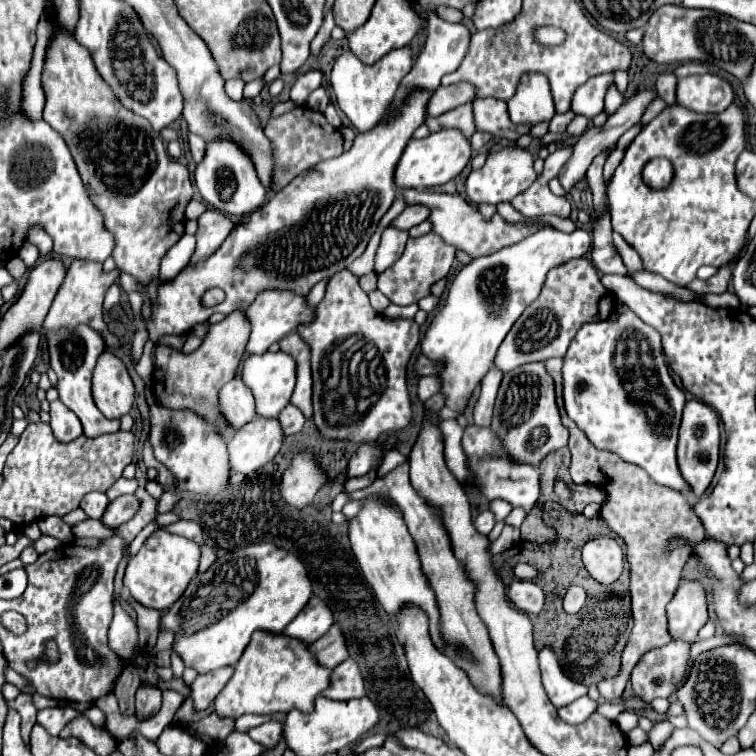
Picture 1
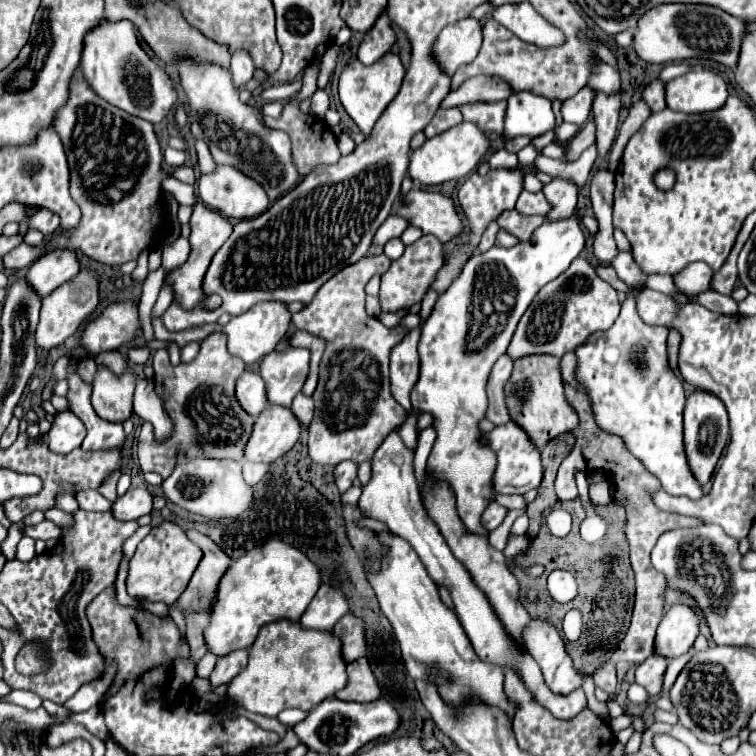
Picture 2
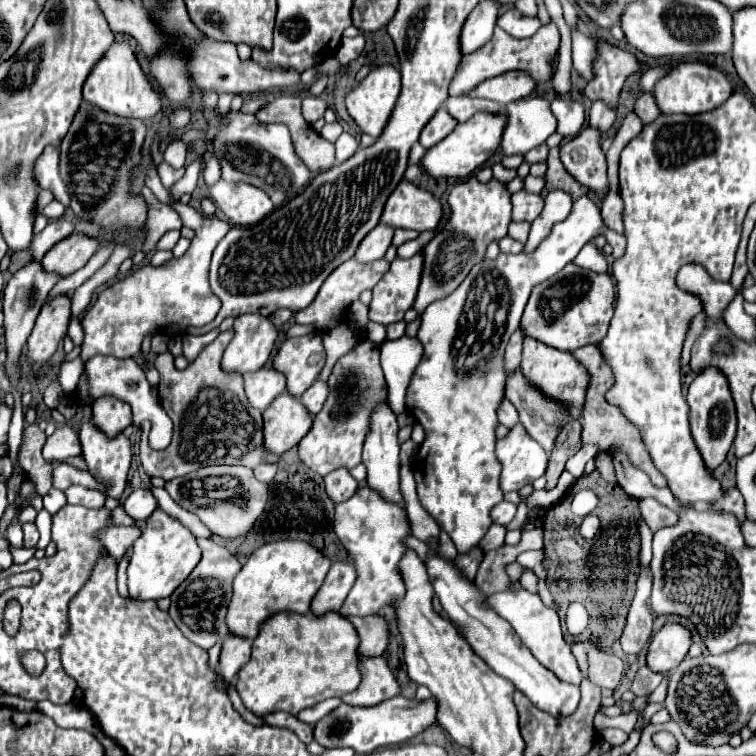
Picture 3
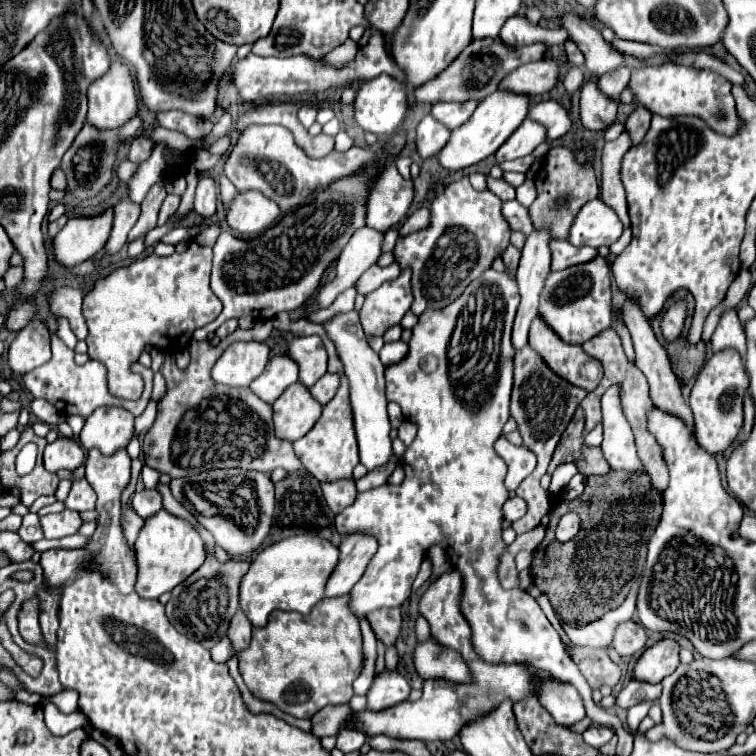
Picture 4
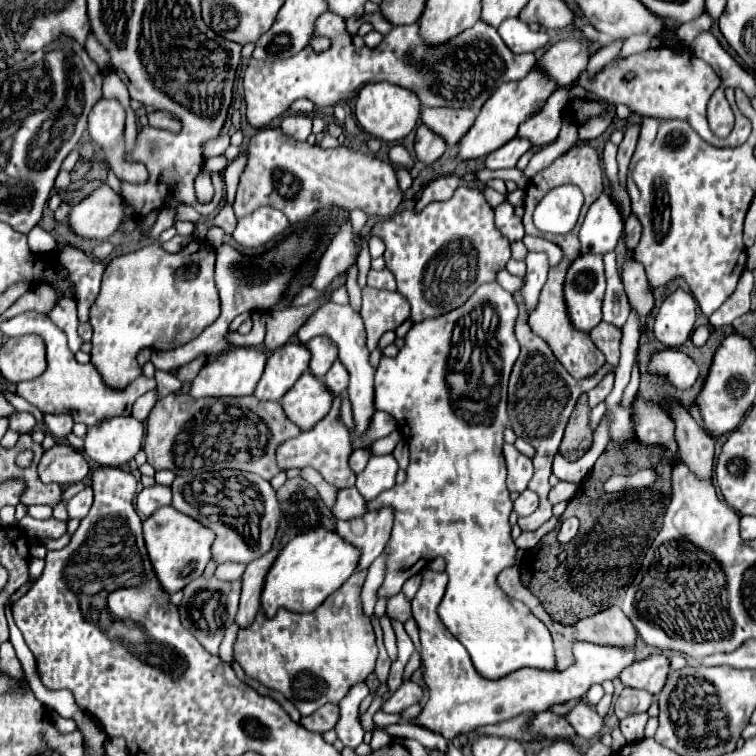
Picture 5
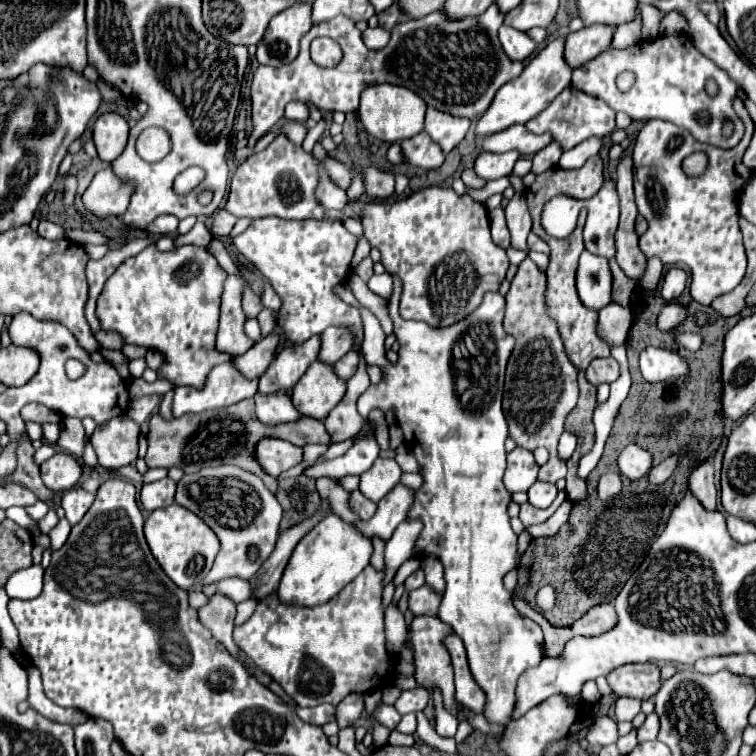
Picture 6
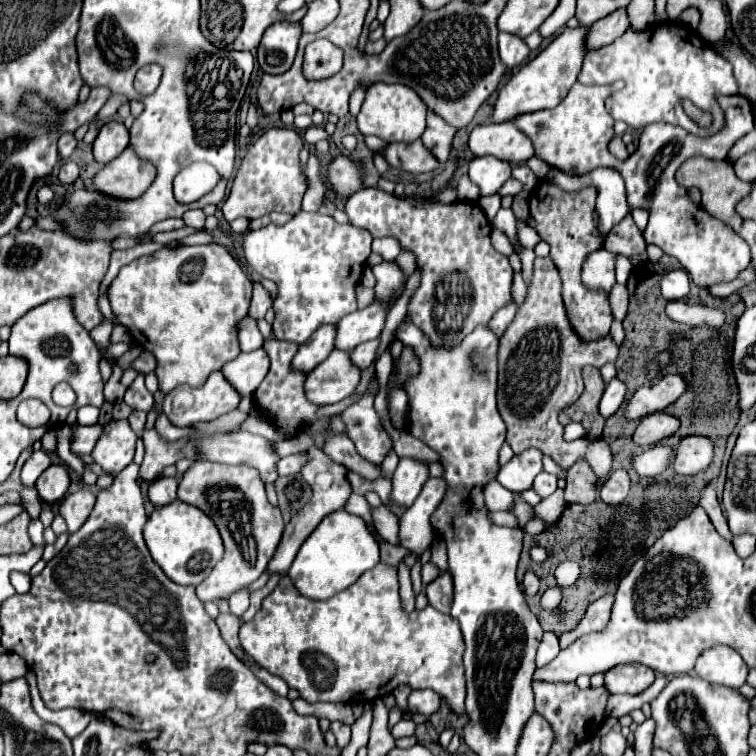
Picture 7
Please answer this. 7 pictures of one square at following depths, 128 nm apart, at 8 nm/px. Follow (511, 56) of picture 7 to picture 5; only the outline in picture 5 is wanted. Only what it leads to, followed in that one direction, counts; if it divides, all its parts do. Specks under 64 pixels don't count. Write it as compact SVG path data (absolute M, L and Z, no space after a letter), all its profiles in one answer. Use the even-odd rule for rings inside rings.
M508 18L504 20L504 24L500 24L498 34L502 36L504 44L514 52L514 54L522 54L522 52L534 52L542 46L546 46L550 42L548 34L544 32L532 32L524 22L520 22L518 18Z

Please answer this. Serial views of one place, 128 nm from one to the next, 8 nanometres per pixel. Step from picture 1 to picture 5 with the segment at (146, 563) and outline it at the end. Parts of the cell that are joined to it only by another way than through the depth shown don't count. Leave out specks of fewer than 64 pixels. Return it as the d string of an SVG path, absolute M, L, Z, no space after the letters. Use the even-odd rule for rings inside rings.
M172 506L156 510L150 518L144 520L144 542L148 548L150 562L162 582L162 586L174 594L188 586L192 580L202 576L206 564L210 562L210 548L216 540L216 534L210 528L204 528L194 518L178 512Z

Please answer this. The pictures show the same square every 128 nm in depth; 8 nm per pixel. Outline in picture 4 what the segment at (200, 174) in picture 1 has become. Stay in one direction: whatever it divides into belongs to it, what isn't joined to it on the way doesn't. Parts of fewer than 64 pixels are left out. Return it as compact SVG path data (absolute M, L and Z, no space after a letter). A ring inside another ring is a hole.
M256 190L244 192L232 202L226 220L236 234L242 238L252 238L260 236L260 232L266 232L272 224L276 224L276 220L280 220L280 208Z

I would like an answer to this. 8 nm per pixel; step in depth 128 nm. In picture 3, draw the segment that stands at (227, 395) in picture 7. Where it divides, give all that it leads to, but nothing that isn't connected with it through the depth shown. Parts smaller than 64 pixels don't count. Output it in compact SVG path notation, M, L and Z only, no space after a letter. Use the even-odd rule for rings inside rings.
M244 314L234 322L234 338L222 356L224 372L256 372L260 370L274 348L278 330L268 318L258 314Z

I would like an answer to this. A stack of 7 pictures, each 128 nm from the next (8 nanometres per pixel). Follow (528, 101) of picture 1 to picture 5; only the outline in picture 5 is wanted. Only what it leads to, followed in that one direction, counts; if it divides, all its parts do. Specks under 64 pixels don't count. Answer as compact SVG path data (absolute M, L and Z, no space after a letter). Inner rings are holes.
M514 138L508 144L504 144L504 148L500 148L500 152L492 152L492 156L486 156L484 166L488 170L498 170L498 168L514 168L518 158L530 150L530 142L528 140L520 140Z

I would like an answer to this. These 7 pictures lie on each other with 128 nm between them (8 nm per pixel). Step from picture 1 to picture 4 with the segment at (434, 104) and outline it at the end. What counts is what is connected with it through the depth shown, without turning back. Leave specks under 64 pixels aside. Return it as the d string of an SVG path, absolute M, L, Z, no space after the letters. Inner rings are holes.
M542 58L538 62L524 64L516 68L502 84L500 88L518 92L518 94L544 94L550 92L558 84L558 72L562 68L562 62L556 58Z

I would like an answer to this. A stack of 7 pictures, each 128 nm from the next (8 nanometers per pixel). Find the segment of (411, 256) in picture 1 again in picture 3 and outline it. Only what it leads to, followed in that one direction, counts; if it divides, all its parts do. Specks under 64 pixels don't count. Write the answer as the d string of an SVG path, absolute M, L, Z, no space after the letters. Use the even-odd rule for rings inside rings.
M422 254L408 260L396 258L384 278L372 290L368 318L382 326L400 322L404 312L412 308L422 272Z

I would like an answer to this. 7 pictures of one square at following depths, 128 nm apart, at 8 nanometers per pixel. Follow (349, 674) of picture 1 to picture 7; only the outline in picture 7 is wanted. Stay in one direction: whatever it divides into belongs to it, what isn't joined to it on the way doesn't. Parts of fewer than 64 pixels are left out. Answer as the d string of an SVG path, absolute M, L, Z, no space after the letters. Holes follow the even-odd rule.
M412 690L412 694L408 696L410 712L432 716L434 712L440 710L440 704L442 704L442 696L432 690Z

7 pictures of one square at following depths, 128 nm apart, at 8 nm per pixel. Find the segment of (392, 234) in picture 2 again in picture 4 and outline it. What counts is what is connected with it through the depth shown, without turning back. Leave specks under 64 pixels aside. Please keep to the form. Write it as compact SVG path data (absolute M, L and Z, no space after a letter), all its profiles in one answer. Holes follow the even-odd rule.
M358 228L352 238L348 240L348 244L344 246L344 252L338 258L338 272L336 278L322 284L318 290L318 296L310 302L310 306L306 308L306 316L310 316L316 310L328 308L336 296L344 290L348 290L352 284L356 284L356 280L372 266L376 264L382 246L382 232L376 232L374 228Z

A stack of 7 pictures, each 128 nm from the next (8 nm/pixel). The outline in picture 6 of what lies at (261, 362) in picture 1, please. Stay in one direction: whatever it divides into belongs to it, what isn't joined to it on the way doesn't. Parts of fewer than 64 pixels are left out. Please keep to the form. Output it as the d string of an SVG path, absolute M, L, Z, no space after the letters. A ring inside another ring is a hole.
M326 328L322 332L322 348L318 356L320 360L334 364L350 350L352 350L352 332L348 332L348 328Z

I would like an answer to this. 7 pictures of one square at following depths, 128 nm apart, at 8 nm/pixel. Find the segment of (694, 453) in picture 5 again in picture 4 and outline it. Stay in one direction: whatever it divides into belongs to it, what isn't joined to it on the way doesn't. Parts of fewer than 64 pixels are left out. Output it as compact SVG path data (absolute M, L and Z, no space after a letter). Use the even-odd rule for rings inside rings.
M628 296L624 302L624 324L628 326L630 334L632 334L632 342L634 342L634 352L636 352L636 366L644 372L644 376L648 378L650 384L650 398L654 400L654 404L658 408L664 408L664 412L672 412L674 416L680 416L682 422L690 428L690 432L694 432L694 420L692 420L692 410L686 404L686 400L682 398L680 392L680 384L670 368L670 360L664 352L664 348L660 346L660 342L656 340L648 318L644 316L644 312L640 312L640 304L634 296Z

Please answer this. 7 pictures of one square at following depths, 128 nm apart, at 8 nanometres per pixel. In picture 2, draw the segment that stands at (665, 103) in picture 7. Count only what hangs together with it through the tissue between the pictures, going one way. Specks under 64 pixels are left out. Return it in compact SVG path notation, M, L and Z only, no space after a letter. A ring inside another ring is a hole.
M700 64L670 82L666 82L666 106L674 112L712 112L724 106L728 98L726 82L718 72L706 70Z

